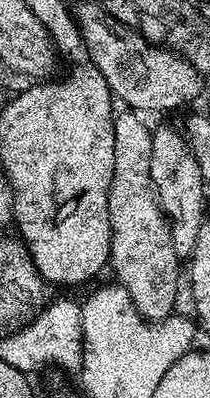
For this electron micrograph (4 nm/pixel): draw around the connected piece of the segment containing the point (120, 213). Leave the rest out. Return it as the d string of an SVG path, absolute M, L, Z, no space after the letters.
M125 110L113 121L115 130L115 170L111 174L111 190L107 198L107 210L111 222L111 250L109 264L115 275L116 283L127 290L135 310L142 319L150 322L168 320L174 315L177 304L177 263L179 257L170 240L169 226L157 205L157 193L151 182L151 146L153 133L150 125L145 125L142 117L136 111Z

